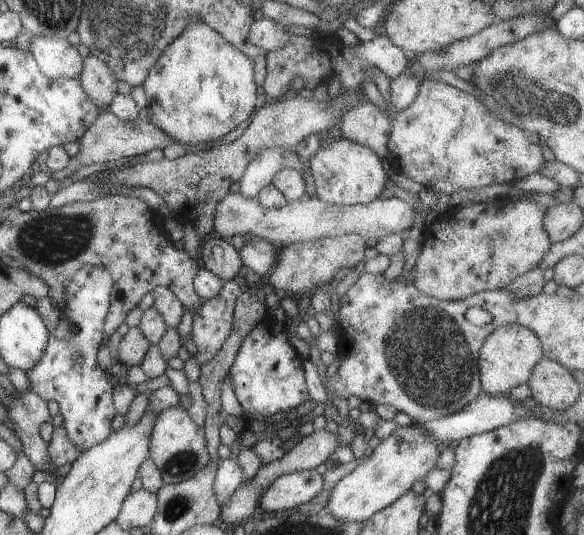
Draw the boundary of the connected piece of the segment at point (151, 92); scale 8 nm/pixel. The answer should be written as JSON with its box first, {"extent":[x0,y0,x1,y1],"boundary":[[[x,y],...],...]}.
{"extent":[141,20,257,145],"boundary":[[[194,20],[169,43],[165,51],[160,52],[141,83],[147,99],[146,119],[175,139],[176,143],[195,145],[200,141],[219,139],[252,115],[256,103],[257,85],[253,80],[256,68],[254,61],[228,43],[207,23]]]}

